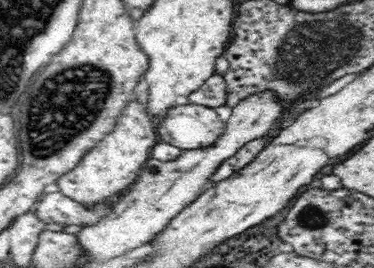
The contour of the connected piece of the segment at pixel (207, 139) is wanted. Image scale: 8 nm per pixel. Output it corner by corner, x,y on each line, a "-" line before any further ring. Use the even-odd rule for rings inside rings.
186,103
170,107
166,115
157,120
156,130
160,142
182,151
212,146
225,125
214,109

